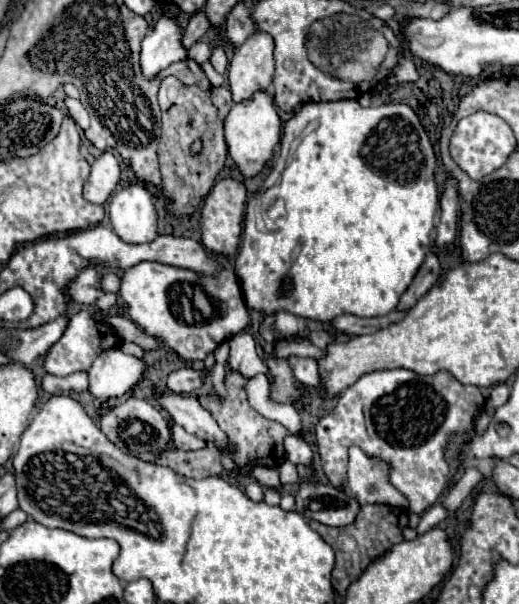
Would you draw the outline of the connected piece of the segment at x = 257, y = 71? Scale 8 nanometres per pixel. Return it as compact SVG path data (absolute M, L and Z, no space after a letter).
M257 31L235 49L227 67L229 89L235 103L249 99L257 91L269 91L273 79L273 39Z

